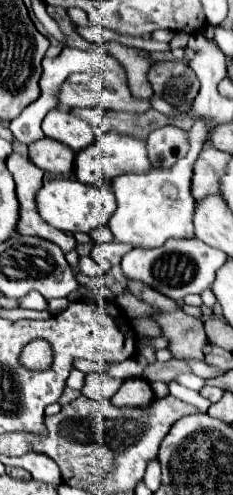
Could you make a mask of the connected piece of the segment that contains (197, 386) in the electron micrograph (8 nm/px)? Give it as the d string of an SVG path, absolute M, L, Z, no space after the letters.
M181 374L181 376L177 376L175 380L177 380L181 386L189 388L189 390L201 390L201 388L205 386L205 380L199 378L199 376L195 376L195 374Z

